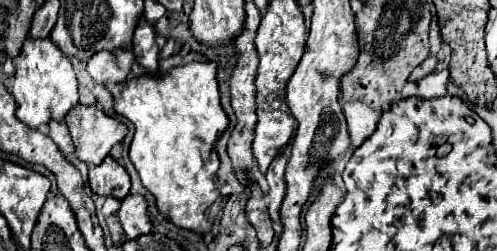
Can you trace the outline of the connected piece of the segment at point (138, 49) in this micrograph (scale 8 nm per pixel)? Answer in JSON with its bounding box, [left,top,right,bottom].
[116,19,228,235]

